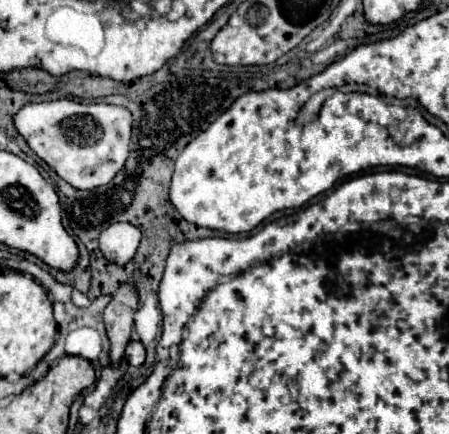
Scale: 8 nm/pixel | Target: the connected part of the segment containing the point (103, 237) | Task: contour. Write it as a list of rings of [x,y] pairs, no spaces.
[[[112,223],[100,233],[100,251],[116,265],[126,265],[140,243],[140,231],[130,223]]]

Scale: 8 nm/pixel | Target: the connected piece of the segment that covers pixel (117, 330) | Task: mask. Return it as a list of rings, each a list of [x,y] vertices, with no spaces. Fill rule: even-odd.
[[[124,283],[112,295],[112,301],[104,309],[104,325],[110,339],[110,359],[118,365],[124,357],[124,349],[130,341],[134,313],[138,309],[138,291],[132,283]]]

